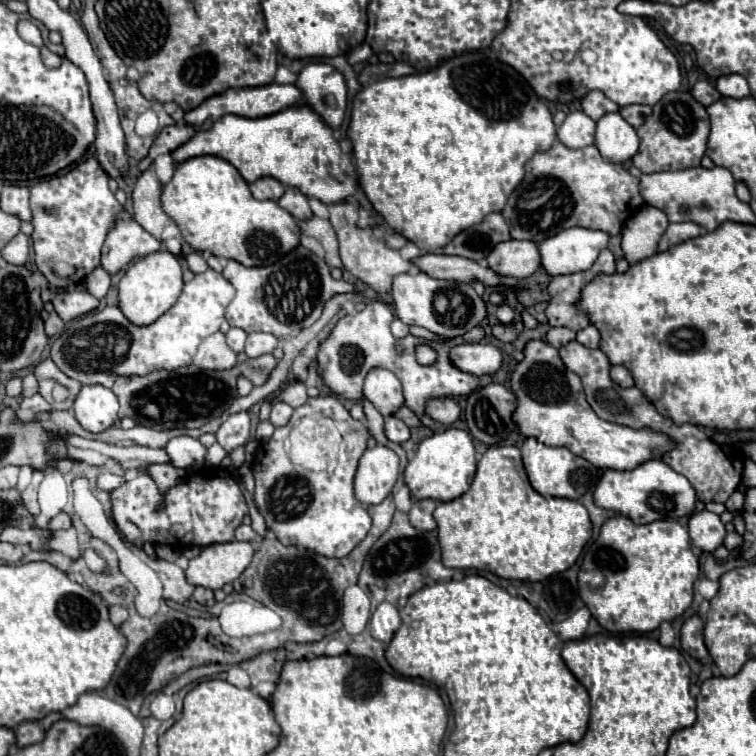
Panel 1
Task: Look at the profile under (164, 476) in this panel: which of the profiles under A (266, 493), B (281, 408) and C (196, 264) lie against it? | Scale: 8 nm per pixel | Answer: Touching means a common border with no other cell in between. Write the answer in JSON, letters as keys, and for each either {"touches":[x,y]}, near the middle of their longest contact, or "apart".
{"A":"apart","B":"apart","C":"apart"}

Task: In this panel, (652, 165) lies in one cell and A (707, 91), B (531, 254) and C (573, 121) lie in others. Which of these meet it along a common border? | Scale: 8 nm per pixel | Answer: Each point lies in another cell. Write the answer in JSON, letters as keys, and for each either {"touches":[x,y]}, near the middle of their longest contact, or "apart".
{"A":{"touches":[697,99]},"B":"apart","C":"apart"}

